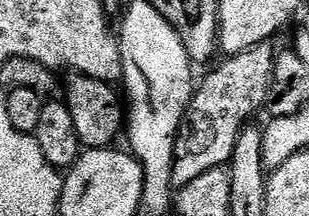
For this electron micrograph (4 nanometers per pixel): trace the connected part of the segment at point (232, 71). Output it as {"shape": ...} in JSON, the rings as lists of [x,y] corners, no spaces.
{"shape":[[[270,42],[257,45],[245,53],[224,58],[223,64],[216,71],[211,71],[195,88],[191,103],[179,126],[179,135],[175,138],[175,164],[171,166],[172,188],[178,189],[189,185],[189,181],[197,181],[201,173],[209,173],[209,169],[227,167],[233,157],[233,149],[237,145],[237,137],[244,127],[252,122],[251,119],[258,111],[262,112],[267,106],[267,94],[271,88],[271,74],[275,64],[276,48],[271,48]]]}

